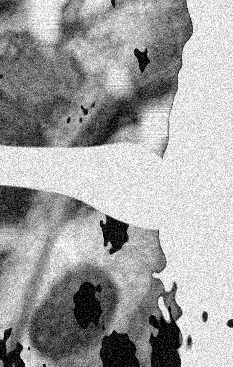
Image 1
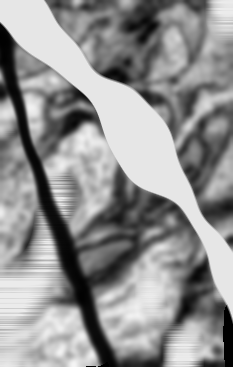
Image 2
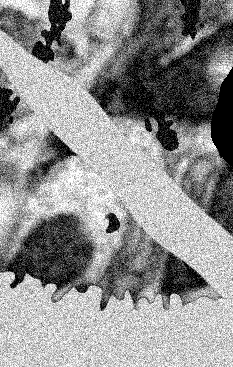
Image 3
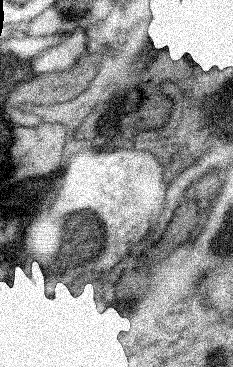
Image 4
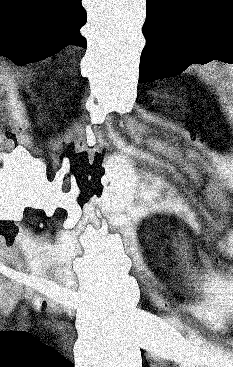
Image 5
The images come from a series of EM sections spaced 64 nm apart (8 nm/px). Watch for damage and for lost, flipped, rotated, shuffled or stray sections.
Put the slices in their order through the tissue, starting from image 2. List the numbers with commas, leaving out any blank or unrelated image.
2, 4, 5, 3, 1

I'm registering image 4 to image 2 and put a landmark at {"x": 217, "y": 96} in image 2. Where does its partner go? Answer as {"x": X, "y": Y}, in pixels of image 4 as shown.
{"x": 210, "y": 146}

